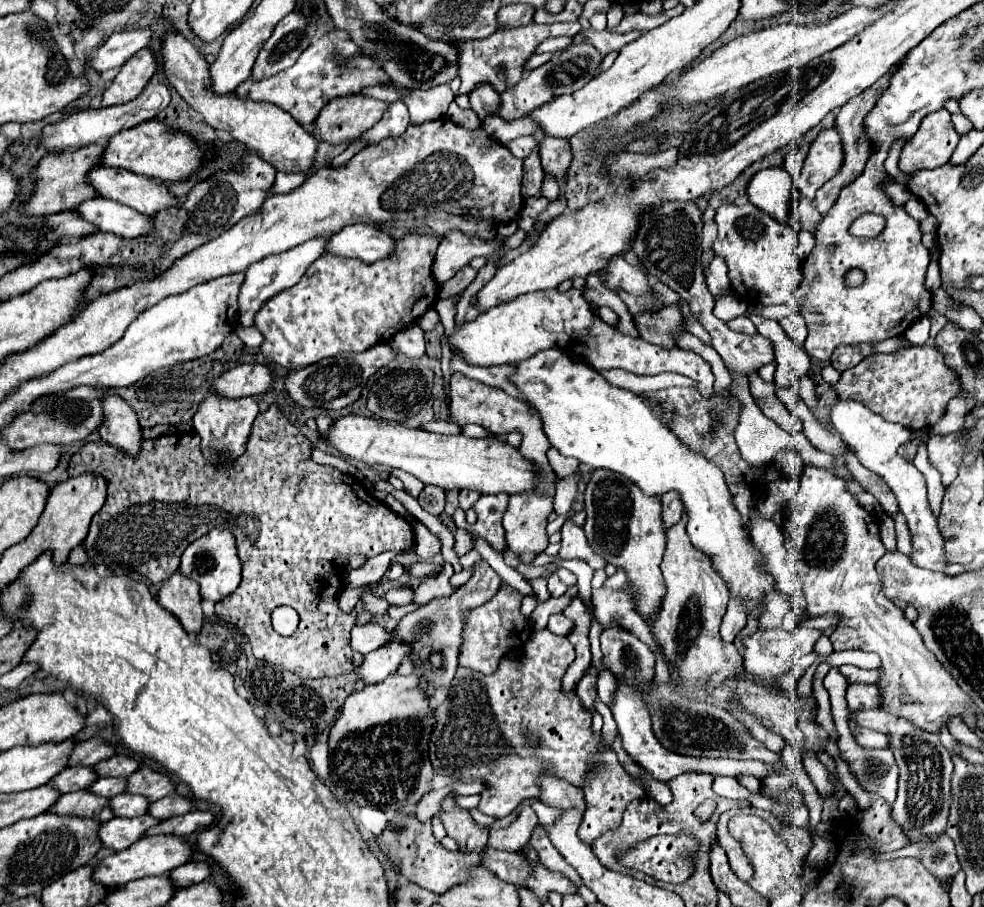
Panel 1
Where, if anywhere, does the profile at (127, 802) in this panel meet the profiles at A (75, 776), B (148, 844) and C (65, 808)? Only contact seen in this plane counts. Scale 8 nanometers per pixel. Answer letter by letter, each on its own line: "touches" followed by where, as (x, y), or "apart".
A: apart
B: apart
C: touches (110, 808)

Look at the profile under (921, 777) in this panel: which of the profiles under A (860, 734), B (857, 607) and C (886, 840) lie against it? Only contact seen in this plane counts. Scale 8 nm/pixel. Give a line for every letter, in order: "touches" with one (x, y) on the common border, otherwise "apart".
A: touches (878, 731)
B: touches (909, 720)
C: touches (899, 823)

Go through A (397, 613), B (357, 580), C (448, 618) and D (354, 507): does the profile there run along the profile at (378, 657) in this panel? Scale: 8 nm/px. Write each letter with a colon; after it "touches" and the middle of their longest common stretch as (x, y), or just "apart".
A: apart
B: apart
C: touches (402, 643)
D: touches (358, 664)

